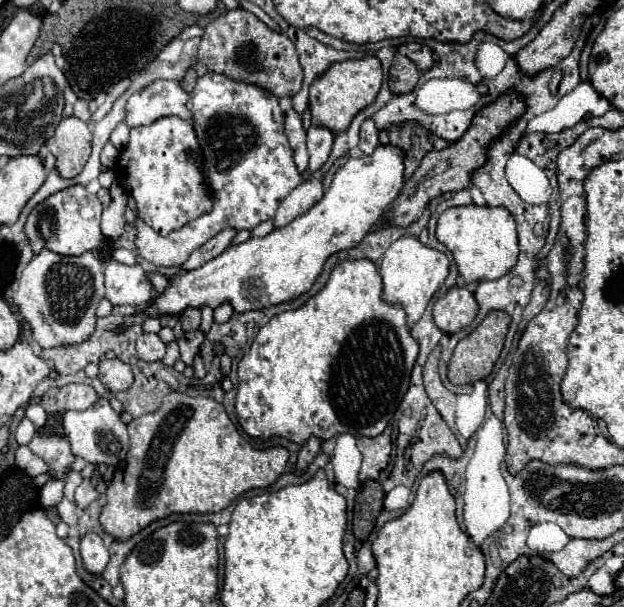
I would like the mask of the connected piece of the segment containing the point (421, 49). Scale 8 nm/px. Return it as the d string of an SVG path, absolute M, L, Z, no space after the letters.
M411 42L411 44L407 44L407 56L415 62L415 66L419 68L419 70L429 70L433 64L435 64L435 60L433 60L433 52L425 46L425 44L421 44L421 42Z

